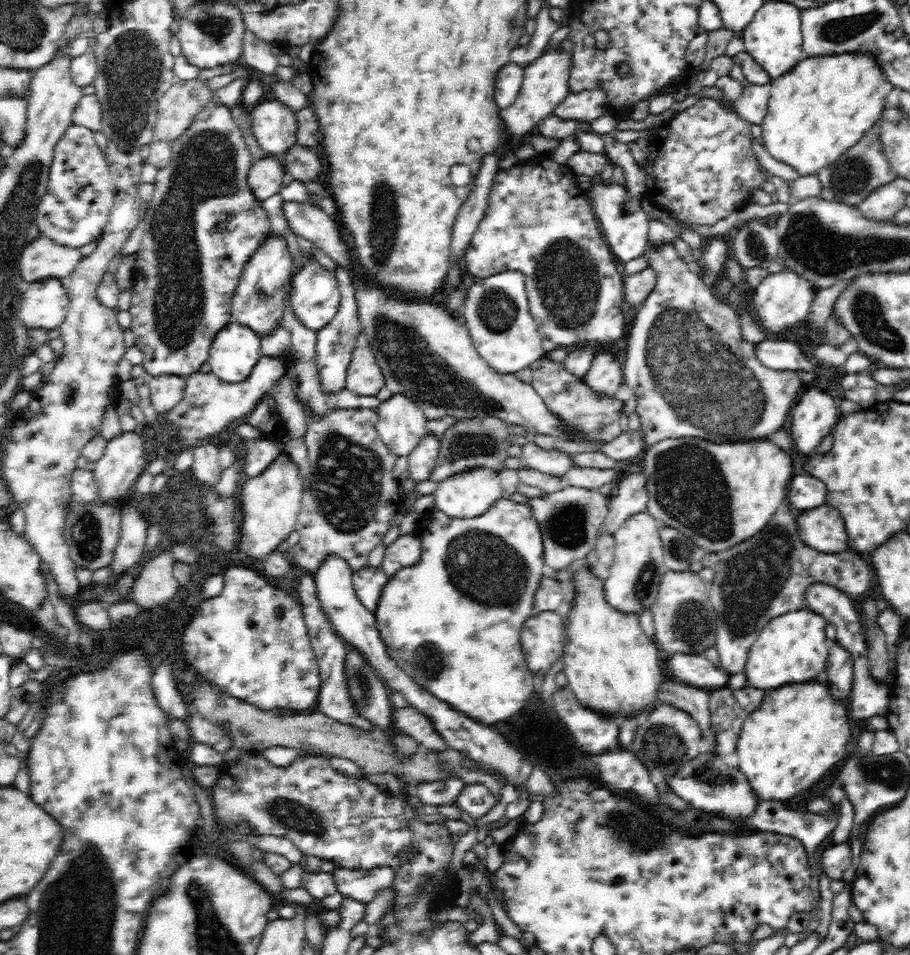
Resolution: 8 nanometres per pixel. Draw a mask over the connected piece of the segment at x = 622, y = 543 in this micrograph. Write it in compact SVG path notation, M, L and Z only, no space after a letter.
M646 511L630 516L624 522L622 528L618 529L613 538L616 544L615 558L613 563L603 572L603 593L606 603L616 612L622 612L625 616L640 616L644 610L649 610L651 605L656 602L659 586L663 576L668 571L664 564L666 552L658 534L660 524Z

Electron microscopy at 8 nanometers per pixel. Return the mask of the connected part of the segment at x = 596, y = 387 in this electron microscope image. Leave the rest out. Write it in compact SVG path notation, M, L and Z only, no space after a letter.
M612 348L601 350L592 360L590 370L582 377L586 387L602 399L613 399L623 384L622 362Z

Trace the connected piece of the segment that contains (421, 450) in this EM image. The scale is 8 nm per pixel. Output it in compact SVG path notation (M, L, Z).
M428 433L408 455L409 477L416 486L430 480L430 472L438 460L439 448L439 438Z

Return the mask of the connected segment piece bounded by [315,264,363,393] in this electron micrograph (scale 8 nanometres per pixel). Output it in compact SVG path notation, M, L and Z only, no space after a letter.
M337 264L335 274L340 291L339 309L334 318L324 328L315 331L315 359L319 370L319 381L324 393L341 392L345 386L346 368L351 363L351 356L357 343L358 335L363 332L358 314L358 303L355 291L355 278L346 266Z

